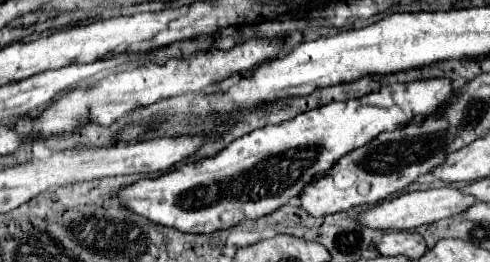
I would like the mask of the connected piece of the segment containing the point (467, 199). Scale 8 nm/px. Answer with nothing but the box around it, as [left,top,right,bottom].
[358,187,474,231]

